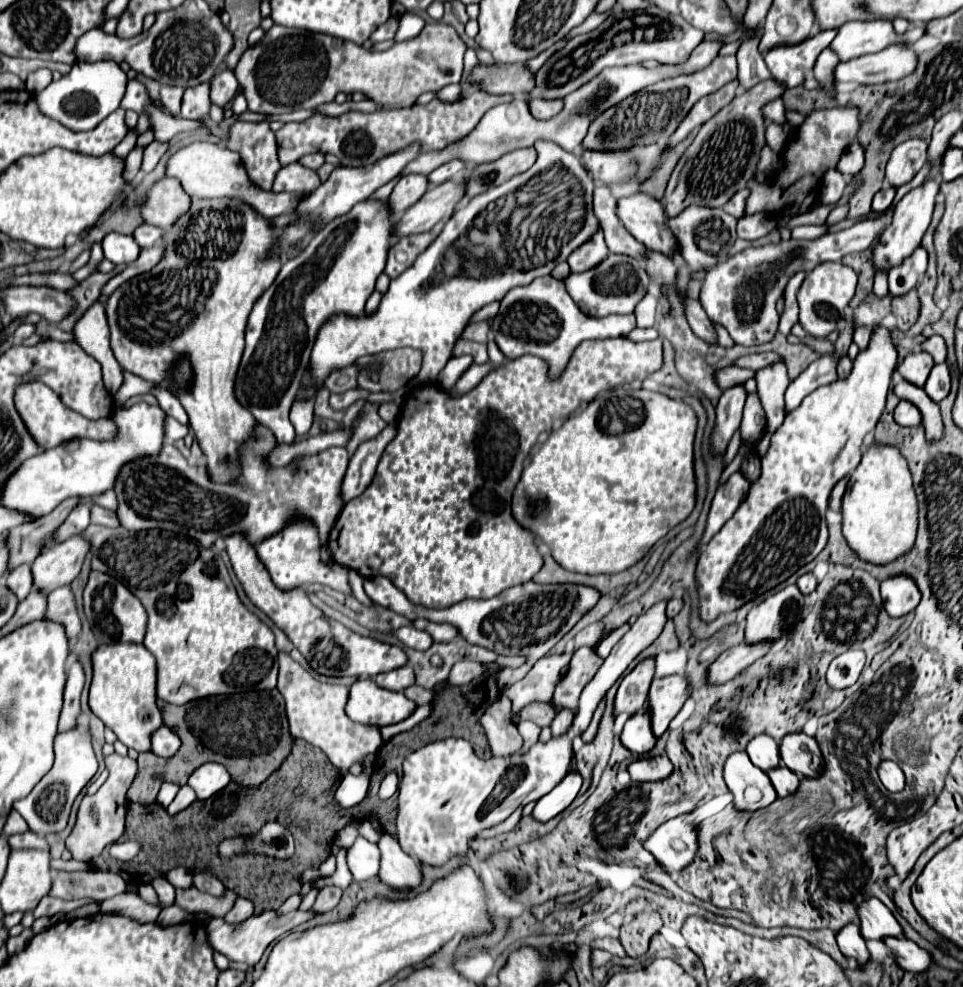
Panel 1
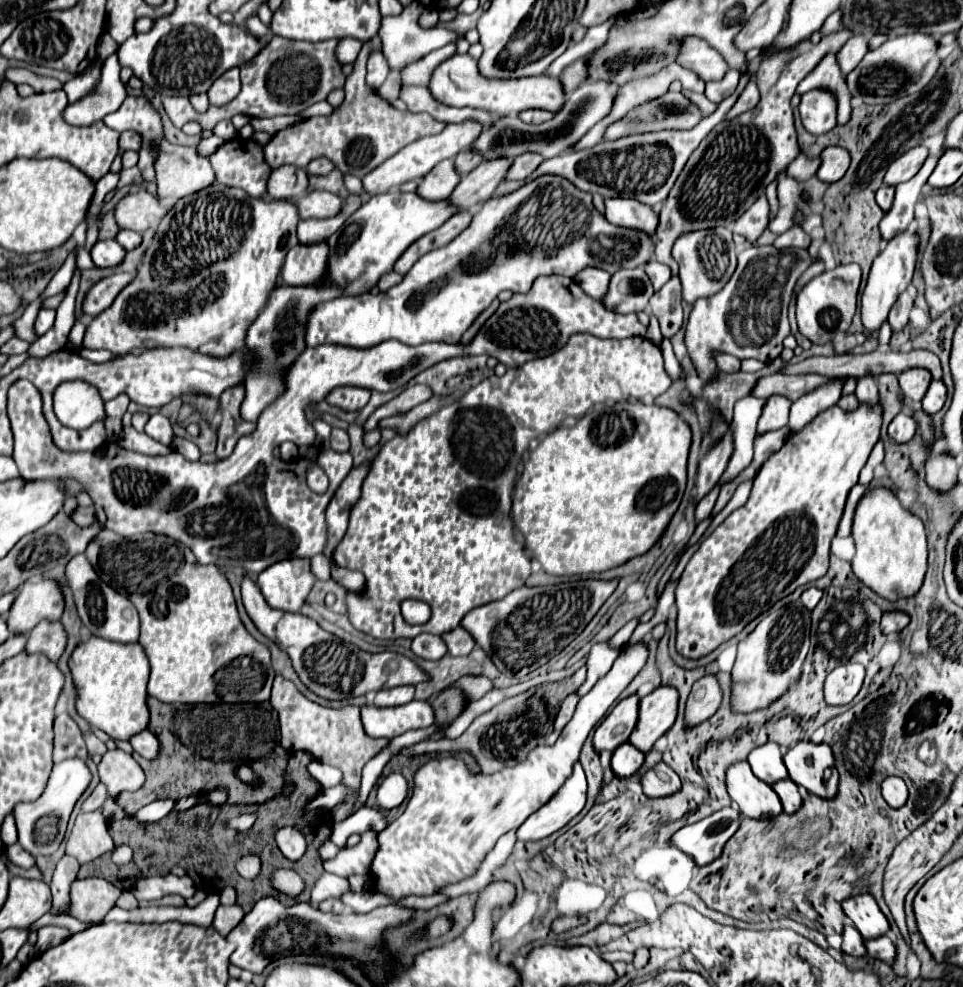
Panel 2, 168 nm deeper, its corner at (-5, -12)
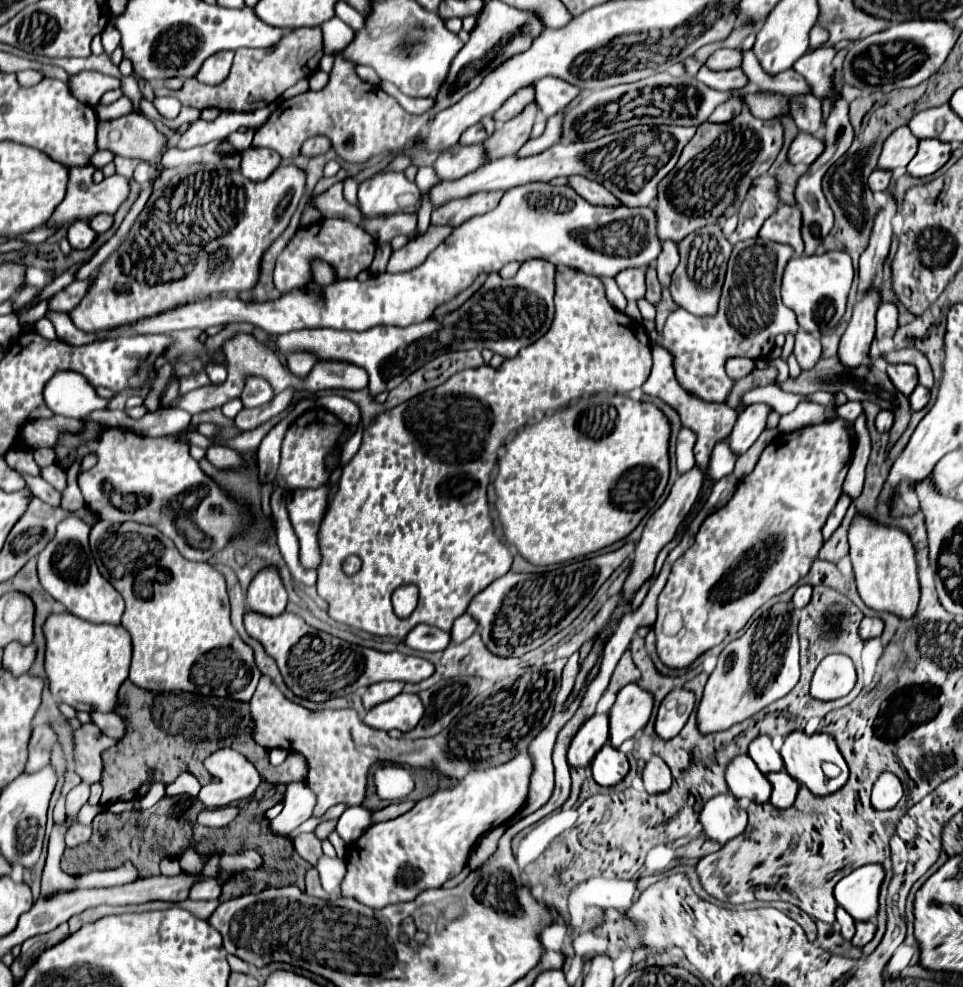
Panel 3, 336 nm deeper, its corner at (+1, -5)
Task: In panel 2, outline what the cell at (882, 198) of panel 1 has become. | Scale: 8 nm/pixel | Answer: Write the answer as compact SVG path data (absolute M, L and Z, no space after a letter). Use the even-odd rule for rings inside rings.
M881 185L881 187L879 187L879 191L877 191L877 205L879 205L883 211L891 209L893 193L895 193L895 189L889 187L889 185Z

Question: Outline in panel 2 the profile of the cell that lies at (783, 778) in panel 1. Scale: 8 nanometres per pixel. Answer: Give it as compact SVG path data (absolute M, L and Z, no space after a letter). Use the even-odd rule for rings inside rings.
M791 779L777 781L777 783L773 785L773 789L775 789L775 793L779 795L785 813L795 813L795 811L801 807L801 795L799 795L799 789L797 789L797 785L795 785Z

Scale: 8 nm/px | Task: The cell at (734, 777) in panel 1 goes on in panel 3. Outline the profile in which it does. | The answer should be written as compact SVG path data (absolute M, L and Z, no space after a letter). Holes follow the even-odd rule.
M741 754L741 756L733 758L733 762L727 766L725 782L729 786L729 792L737 800L747 798L751 802L765 804L771 798L769 780L765 778L765 774L759 772L755 762L747 754Z

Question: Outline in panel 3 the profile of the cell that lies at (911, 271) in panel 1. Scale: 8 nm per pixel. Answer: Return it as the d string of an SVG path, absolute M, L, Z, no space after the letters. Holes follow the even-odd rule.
M883 302L877 310L877 340L893 336L897 332L897 318L899 318L899 308L895 302Z

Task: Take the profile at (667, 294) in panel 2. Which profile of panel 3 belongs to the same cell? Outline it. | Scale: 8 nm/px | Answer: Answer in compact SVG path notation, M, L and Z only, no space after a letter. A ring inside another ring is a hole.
M663 242L661 254L657 258L657 274L659 274L659 282L661 286L669 286L671 282L671 274L677 268L679 262L679 254L677 254L677 244L675 242Z

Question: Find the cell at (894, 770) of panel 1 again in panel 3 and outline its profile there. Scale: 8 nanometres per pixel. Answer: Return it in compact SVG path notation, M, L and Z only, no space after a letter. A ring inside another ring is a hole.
M883 772L873 784L871 804L875 810L891 810L897 806L901 796L903 796L901 780L891 772Z

